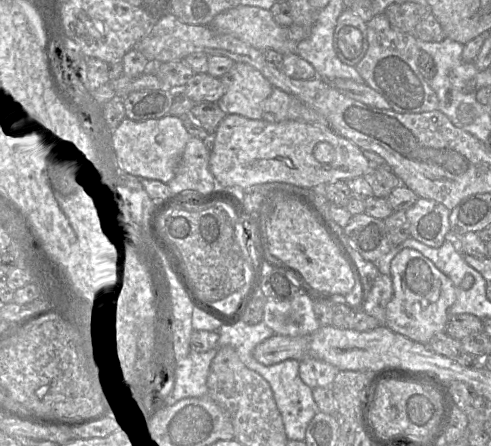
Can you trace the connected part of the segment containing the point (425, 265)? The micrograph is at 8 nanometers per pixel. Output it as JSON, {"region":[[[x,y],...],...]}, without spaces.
{"region":[[[415,249],[402,250],[392,260],[390,270],[393,297],[386,307],[386,326],[413,341],[428,345],[436,334],[445,332],[449,309],[456,301],[453,282]]]}

